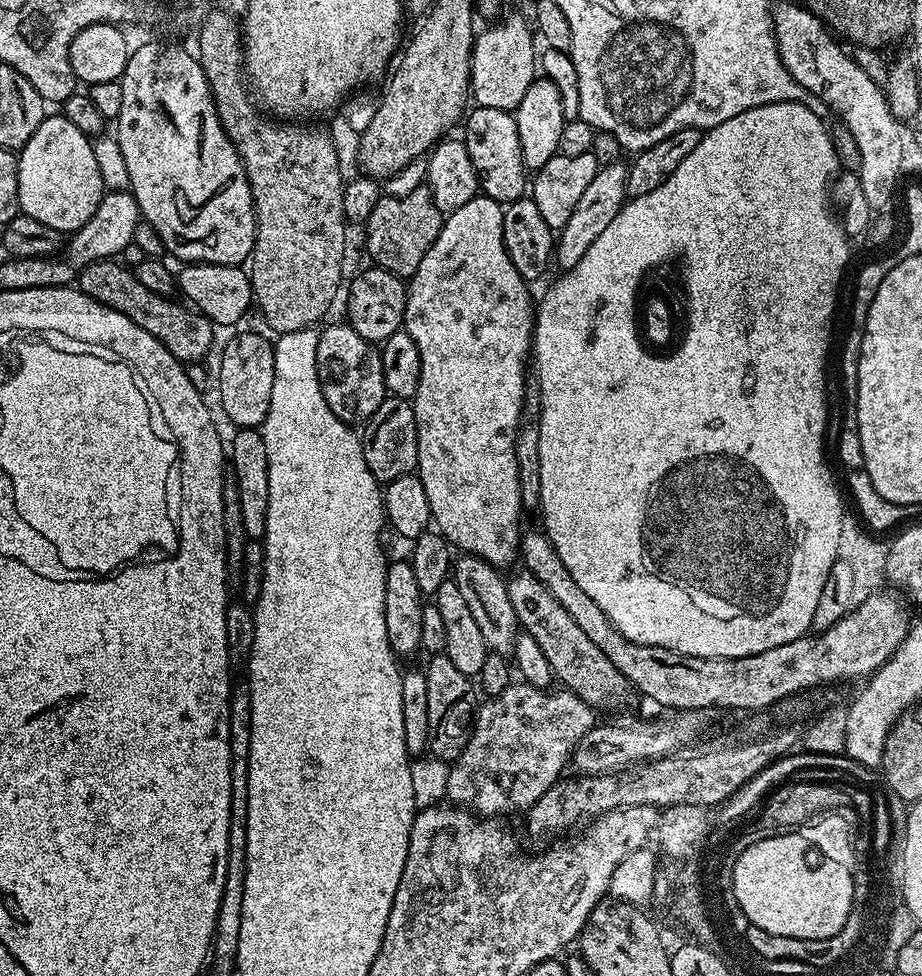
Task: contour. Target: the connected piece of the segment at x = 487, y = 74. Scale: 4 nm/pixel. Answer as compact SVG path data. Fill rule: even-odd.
M508 14L499 24L494 24L477 33L472 45L470 94L481 108L515 111L522 102L538 72L536 38L525 18L520 14Z

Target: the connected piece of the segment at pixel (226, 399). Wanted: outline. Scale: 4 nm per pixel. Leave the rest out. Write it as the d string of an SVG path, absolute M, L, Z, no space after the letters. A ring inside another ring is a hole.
M242 332L234 337L218 358L218 384L222 405L228 417L241 428L261 427L269 413L270 395L274 386L274 346L256 332Z

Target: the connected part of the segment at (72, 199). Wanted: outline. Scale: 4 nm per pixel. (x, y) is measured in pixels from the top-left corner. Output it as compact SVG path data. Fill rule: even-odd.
M63 114L45 115L38 130L34 130L34 138L30 138L30 142L26 142L26 146L18 152L18 198L21 213L30 218L38 218L38 222L62 234L71 234L86 226L86 222L94 218L94 210L98 210L106 191L104 176L100 173L100 160L92 144L93 141Z

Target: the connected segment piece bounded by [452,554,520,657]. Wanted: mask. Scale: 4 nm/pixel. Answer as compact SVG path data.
M467 554L459 555L453 563L452 579L461 591L470 614L476 620L478 630L481 631L483 641L489 651L507 657L515 651L516 639L520 633L517 615L511 605L507 581L503 573L486 563L484 559Z

